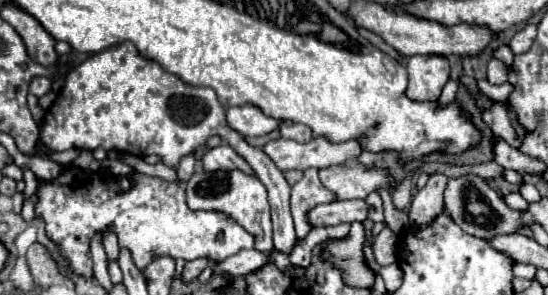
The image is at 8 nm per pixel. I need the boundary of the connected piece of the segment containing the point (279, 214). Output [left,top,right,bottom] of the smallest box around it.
[40,42,296,254]

